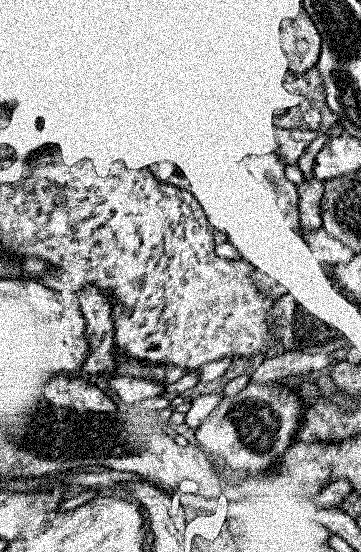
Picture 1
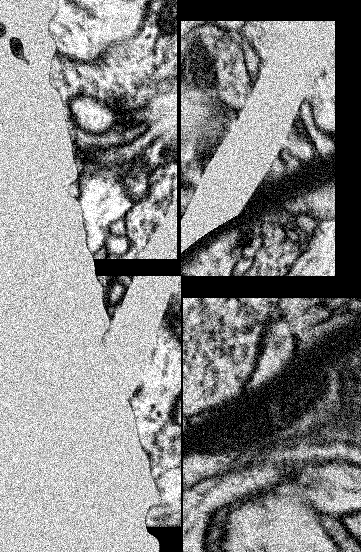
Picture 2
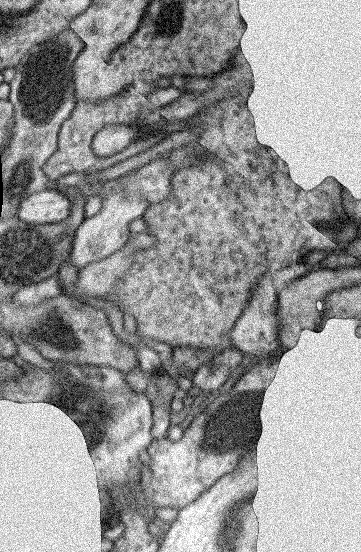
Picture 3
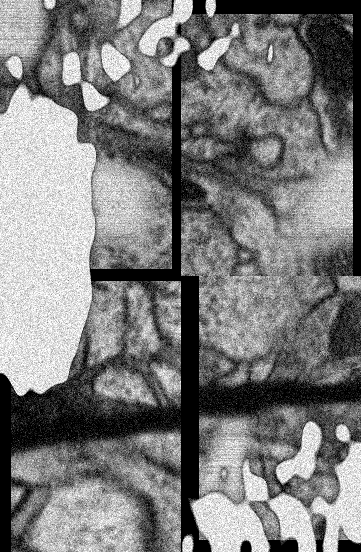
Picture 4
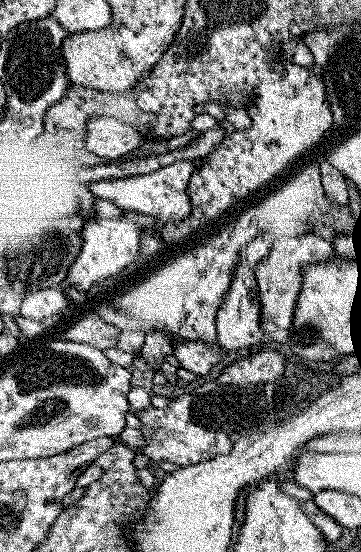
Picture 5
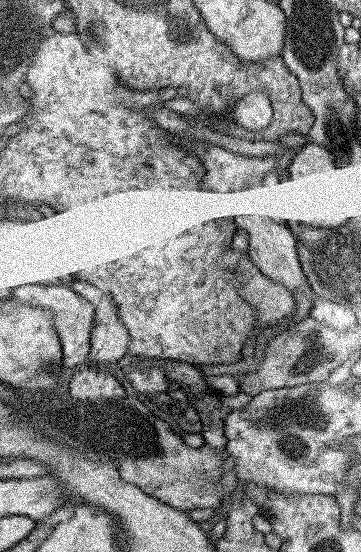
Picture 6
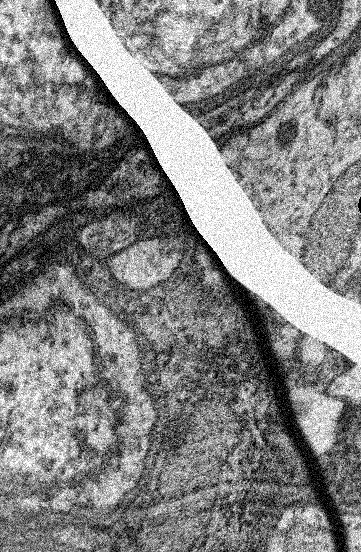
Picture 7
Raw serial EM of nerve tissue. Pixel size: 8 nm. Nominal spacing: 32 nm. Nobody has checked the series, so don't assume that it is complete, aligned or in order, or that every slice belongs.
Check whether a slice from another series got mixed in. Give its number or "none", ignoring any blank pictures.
7

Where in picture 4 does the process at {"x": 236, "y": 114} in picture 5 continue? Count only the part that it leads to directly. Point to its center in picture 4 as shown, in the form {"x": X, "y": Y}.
{"x": 163, "y": 113}

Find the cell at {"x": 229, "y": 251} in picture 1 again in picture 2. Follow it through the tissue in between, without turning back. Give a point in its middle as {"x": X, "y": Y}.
{"x": 117, "y": 245}

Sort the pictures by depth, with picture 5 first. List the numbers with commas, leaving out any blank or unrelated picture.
5, 6, 3, 2, 4, 1

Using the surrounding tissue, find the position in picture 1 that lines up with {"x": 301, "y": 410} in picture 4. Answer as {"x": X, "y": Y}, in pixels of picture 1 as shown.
{"x": 273, "y": 464}

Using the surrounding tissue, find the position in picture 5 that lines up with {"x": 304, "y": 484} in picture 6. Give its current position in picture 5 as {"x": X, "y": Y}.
{"x": 32, "y": 449}

